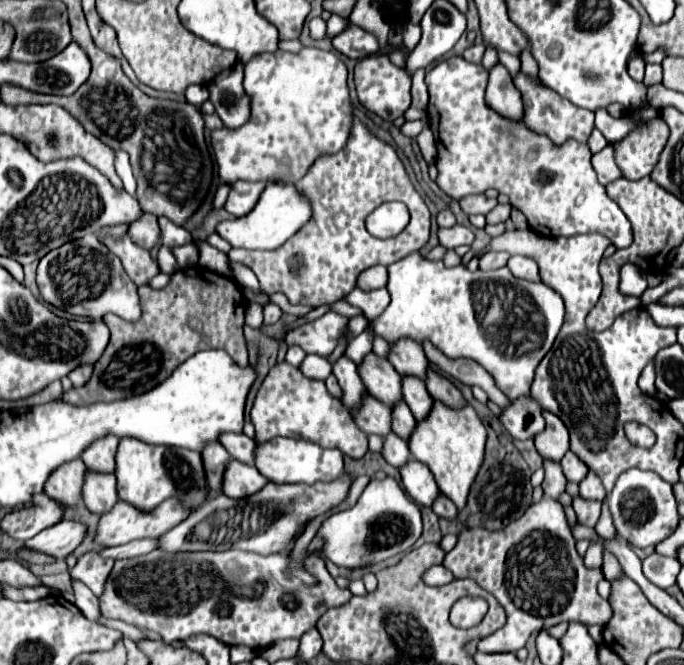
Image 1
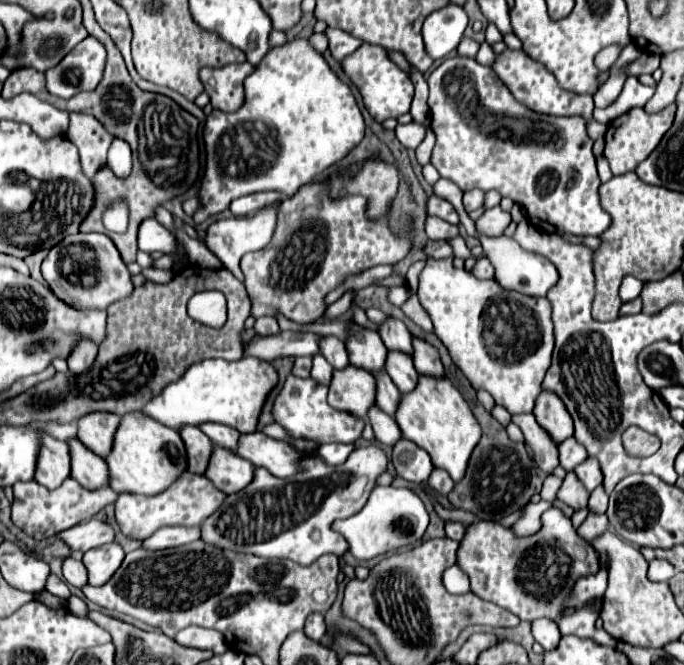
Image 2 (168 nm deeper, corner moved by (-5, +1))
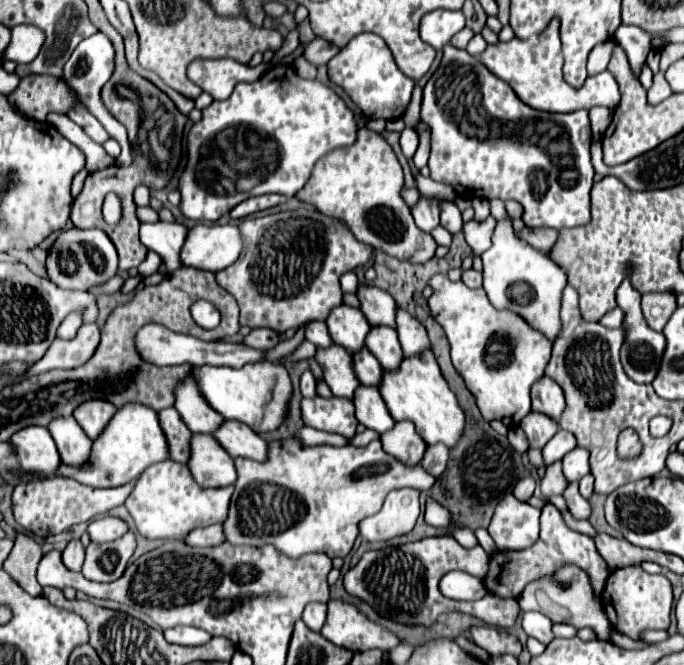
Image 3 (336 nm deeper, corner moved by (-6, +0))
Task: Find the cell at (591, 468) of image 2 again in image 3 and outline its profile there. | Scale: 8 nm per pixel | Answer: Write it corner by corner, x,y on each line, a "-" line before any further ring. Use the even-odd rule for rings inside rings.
574,448
562,458
562,472
566,480
578,482
582,476
590,472
588,468
588,450
586,448

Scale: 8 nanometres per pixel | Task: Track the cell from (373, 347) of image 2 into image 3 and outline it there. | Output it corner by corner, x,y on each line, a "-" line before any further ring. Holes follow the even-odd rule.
340,304
338,308
332,308
326,318
328,332
332,336
332,342
348,348
350,352
358,352
364,348
366,334
370,330
368,320
358,308

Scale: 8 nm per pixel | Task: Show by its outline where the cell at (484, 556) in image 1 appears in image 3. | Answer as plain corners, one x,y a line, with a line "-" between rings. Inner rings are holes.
546,504
542,508
542,516
540,516
540,538
538,538
538,542
532,548
526,548
520,552
496,552
490,558
490,570
484,578
484,584
492,594
498,594
502,598
518,598
528,582
532,582
540,576
552,574
562,564
580,566
588,574
590,582
594,584
596,594
602,592
604,582
610,576
610,568
604,562
604,558
598,554
594,540
586,534
580,534
580,532
568,528
560,516
560,510
552,504

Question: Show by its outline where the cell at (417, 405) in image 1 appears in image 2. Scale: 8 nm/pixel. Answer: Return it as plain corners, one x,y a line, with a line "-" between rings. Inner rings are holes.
389,351
387,355
387,375
401,393
413,391
419,383
419,373
413,367
413,359
407,359
407,355
399,355
395,351

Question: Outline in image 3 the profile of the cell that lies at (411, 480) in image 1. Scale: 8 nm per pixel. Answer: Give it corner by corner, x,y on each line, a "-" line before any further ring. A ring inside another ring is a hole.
410,420
396,422
394,428
390,428
380,438
382,438
382,444
384,444
384,452
396,456
398,460
402,460
406,464
420,464
422,462
426,444
416,434
416,428

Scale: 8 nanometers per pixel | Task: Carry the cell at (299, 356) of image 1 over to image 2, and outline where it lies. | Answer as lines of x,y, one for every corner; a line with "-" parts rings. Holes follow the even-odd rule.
295,357
295,363
293,363
293,375
309,377
309,371
311,371
311,357

